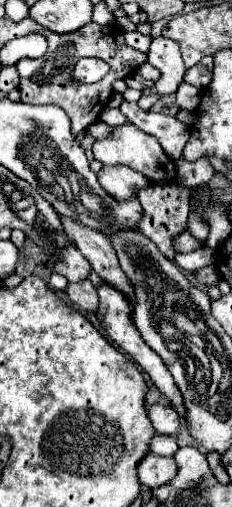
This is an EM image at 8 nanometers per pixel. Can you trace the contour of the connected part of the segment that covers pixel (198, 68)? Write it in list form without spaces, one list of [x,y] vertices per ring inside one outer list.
[[[203,57],[193,69],[187,69],[183,80],[197,89],[205,89],[211,81],[211,69],[213,69],[213,57]]]

